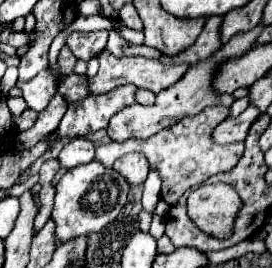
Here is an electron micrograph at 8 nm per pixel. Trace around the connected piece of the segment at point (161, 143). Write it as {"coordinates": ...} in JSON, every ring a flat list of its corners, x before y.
{"coordinates":[[206,107,202,113,194,115,194,117,184,117,178,123,162,129,160,133,152,135,146,141,138,141,138,139,126,139,122,143,112,141,108,145,100,145,96,149,96,159,102,165,112,167,114,161,130,151,142,151,148,157,150,167,156,167,160,171,162,177,162,193,160,197,174,205,190,187,200,185,202,181,206,181,212,175,230,171,238,165,242,153,244,153,244,143,234,143,234,145,216,145,212,141,212,129,224,121,228,117,228,109,226,107]]}

